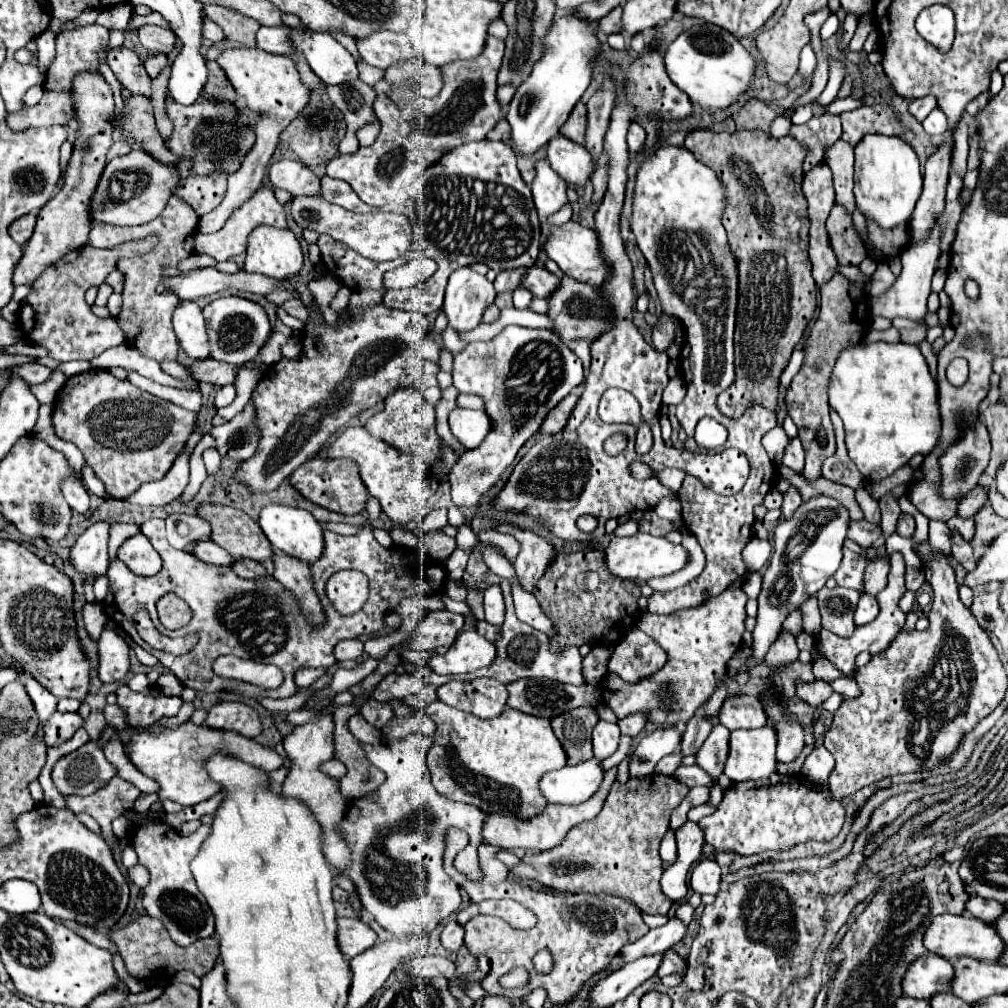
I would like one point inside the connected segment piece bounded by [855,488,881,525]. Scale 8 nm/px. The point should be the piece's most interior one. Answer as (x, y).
(872, 514)

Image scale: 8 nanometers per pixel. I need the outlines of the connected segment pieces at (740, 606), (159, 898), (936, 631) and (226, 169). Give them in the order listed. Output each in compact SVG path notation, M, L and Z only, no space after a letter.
M731 585L725 593L705 601L705 605L681 609L669 615L645 613L639 621L639 629L653 637L669 655L665 669L655 673L651 679L637 683L623 683L613 673L605 675L603 699L615 711L619 719L637 711L649 713L649 721L655 725L679 727L687 723L697 709L715 691L717 677L727 673L727 661L739 649L745 633L745 603L747 595L739 585Z
M155 823L147 827L137 827L131 837L131 843L135 845L135 851L139 855L139 863L145 865L149 871L149 883L143 889L143 907L147 915L163 923L171 939L181 947L187 947L197 939L205 939L215 933L213 913L205 897L199 893L193 873L189 869L189 863L199 853L199 847L209 833L211 825L201 825L193 835L181 837L173 827Z
M929 543L917 545L917 549L923 561L925 579L933 587L933 603L927 613L929 627L925 631L911 631L909 635L899 633L897 641L893 641L885 653L871 657L871 661L855 673L855 681L861 685L861 697L859 701L841 703L831 729L823 739L823 745L837 761L835 771L829 777L829 789L835 801L841 801L885 777L931 771L947 763L965 735L971 733L981 719L995 711L1007 691L1005 669L989 635L961 603L955 571L949 565L949 559L931 549Z
M201 95L193 105L183 107L175 101L166 98L166 113L175 125L173 137L167 141L167 147L177 153L179 157L187 157L193 161L193 171L197 175L211 175L211 173L235 173L243 161L245 155L255 145L255 131L239 121L239 107L229 101L217 101Z

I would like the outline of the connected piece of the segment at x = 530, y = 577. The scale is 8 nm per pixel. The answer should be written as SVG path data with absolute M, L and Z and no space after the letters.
M503 525L503 527L497 527L497 531L517 537L517 541L521 543L521 551L513 565L517 571L517 579L521 579L521 585L527 591L531 591L533 585L541 579L541 575L545 573L545 569L551 565L551 561L557 555L553 545L535 533L519 531L517 527Z

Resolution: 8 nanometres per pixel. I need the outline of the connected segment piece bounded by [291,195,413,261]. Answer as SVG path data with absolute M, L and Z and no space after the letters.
M295 197L291 201L291 213L293 219L303 229L315 229L317 233L327 233L333 239L349 245L353 251L361 253L363 257L375 259L375 261L393 261L401 255L405 255L413 241L413 229L407 217L397 213L367 213L357 215L351 211L341 209L339 205L327 203L323 197Z

